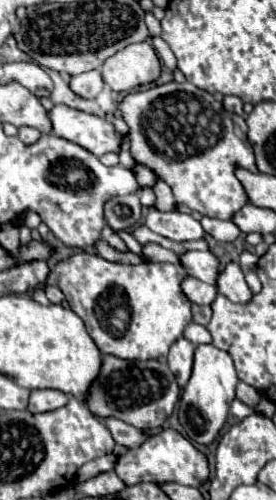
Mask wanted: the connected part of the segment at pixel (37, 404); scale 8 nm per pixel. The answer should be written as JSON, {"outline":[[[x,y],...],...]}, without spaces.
{"outline":[[[32,390],[28,410],[32,414],[36,412],[52,412],[56,408],[62,408],[68,402],[68,396],[58,390]]]}

